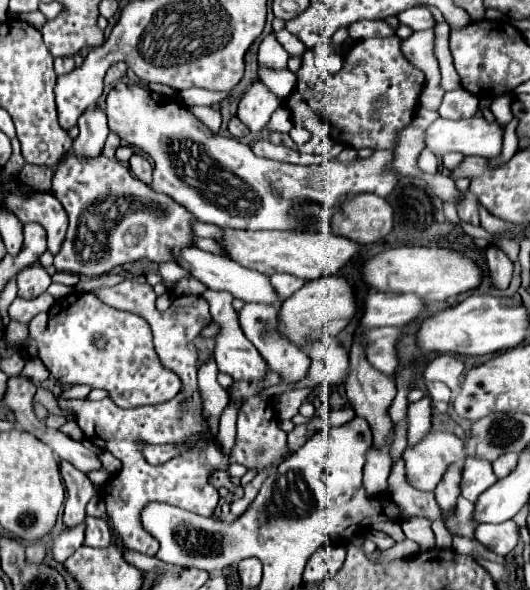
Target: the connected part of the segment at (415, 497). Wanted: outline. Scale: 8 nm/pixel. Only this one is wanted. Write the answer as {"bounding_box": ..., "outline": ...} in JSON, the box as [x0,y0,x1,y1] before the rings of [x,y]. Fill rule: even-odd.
{"bounding_box":[389,459,441,521],"outline":[[[399,459],[393,465],[393,471],[389,475],[389,491],[391,491],[393,501],[403,509],[401,519],[425,517],[429,521],[437,521],[441,517],[441,509],[439,509],[439,503],[437,503],[435,495],[417,491],[411,485],[407,485],[403,459]]]}

